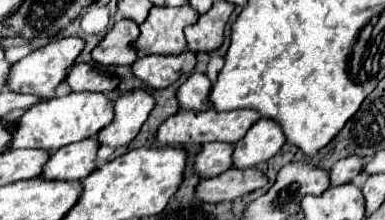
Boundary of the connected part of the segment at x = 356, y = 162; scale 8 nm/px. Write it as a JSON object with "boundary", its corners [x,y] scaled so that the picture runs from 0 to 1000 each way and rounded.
{"boundary":[[[899,714],[899,723],[883,723],[862,768],[857,768],[857,823],[862,823],[862,850],[873,841],[894,841],[894,832],[909,832],[945,759],[945,723],[940,714]]]}

